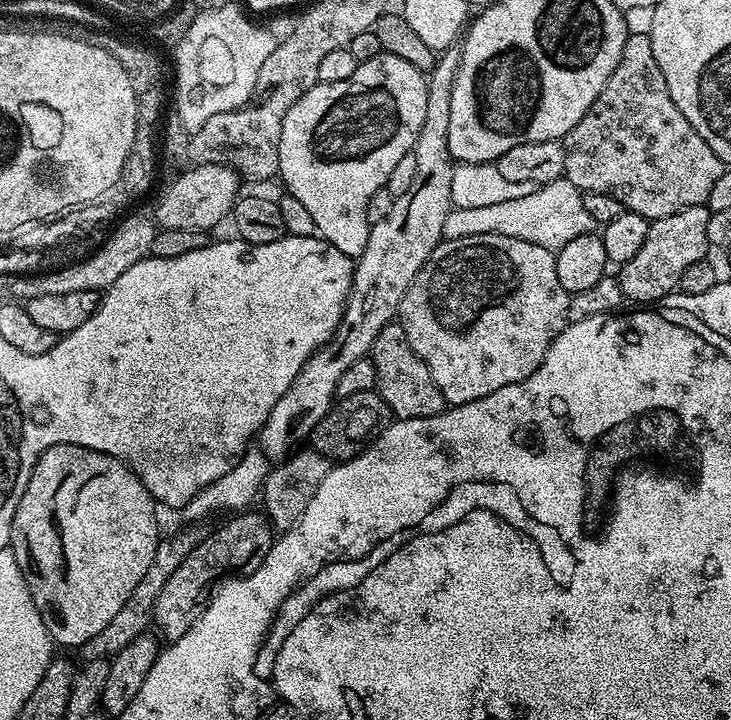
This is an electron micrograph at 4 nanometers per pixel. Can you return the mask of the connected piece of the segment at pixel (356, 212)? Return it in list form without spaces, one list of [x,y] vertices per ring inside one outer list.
[[[381,52],[379,56],[357,64],[354,74],[350,74],[350,78],[346,78],[346,82],[330,82],[329,84],[318,82],[310,90],[306,90],[306,94],[302,94],[302,98],[298,98],[298,102],[294,102],[294,106],[290,106],[290,110],[282,122],[282,134],[278,146],[279,179],[284,179],[286,192],[294,198],[298,198],[298,201],[306,206],[307,213],[314,220],[314,226],[320,239],[330,242],[330,246],[342,250],[342,254],[355,258],[362,254],[362,250],[366,250],[366,238],[370,227],[367,222],[367,202],[380,188],[387,185],[394,166],[398,166],[398,161],[401,158],[406,158],[406,154],[416,145],[418,130],[422,130],[422,121],[426,118],[427,89],[428,81],[425,73],[419,72],[414,66],[410,66],[410,62],[404,61],[403,58],[398,58],[389,52]]]

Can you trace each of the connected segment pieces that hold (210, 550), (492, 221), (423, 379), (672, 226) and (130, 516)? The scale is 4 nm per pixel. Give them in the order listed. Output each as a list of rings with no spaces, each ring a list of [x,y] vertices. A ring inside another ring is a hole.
[[[244,510],[233,515],[221,528],[216,528],[204,541],[193,543],[192,549],[174,574],[167,579],[154,602],[151,623],[165,641],[182,638],[204,613],[206,601],[213,595],[214,586],[229,579],[258,570],[274,543],[274,529],[266,515]]]
[[[561,178],[542,184],[534,194],[524,195],[522,198],[507,199],[506,202],[492,203],[491,206],[467,207],[465,209],[453,207],[450,214],[446,214],[446,222],[442,225],[444,239],[466,238],[474,234],[504,234],[506,238],[522,238],[522,242],[534,242],[534,246],[546,246],[558,250],[566,246],[573,238],[587,236],[593,231],[592,222],[583,202],[584,193],[575,188],[566,178]]]
[[[398,322],[382,326],[381,332],[374,338],[374,346],[370,359],[376,375],[374,391],[380,395],[382,402],[392,411],[396,420],[413,420],[414,418],[430,418],[443,412],[446,401],[442,390],[430,378],[430,370],[418,354],[408,345],[404,331]]]
[[[699,204],[698,206],[686,206],[686,210],[678,210],[678,214],[670,214],[666,218],[651,221],[648,225],[646,242],[642,242],[638,254],[634,254],[634,258],[630,258],[630,262],[619,265],[618,268],[620,289],[625,301],[631,302],[633,300],[636,303],[633,305],[636,306],[652,306],[657,302],[667,300],[669,296],[673,295],[679,289],[682,274],[694,262],[703,260],[709,255],[707,252],[710,252],[710,245],[706,238],[706,226],[710,223],[711,217],[712,212],[709,211],[707,204]]]
[[[69,442],[50,446],[40,455],[14,510],[10,547],[14,558],[18,558],[18,570],[26,578],[34,606],[38,606],[46,630],[59,647],[61,644],[79,650],[94,634],[106,630],[114,614],[122,610],[162,541],[156,511],[158,505],[146,486],[142,486],[128,465],[110,454]]]

